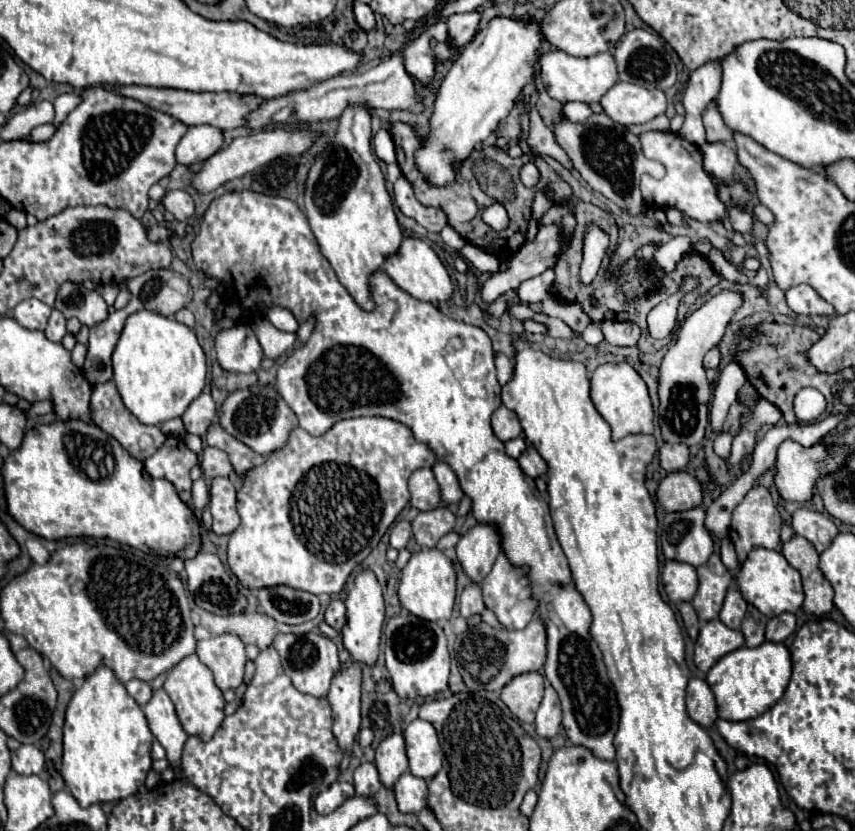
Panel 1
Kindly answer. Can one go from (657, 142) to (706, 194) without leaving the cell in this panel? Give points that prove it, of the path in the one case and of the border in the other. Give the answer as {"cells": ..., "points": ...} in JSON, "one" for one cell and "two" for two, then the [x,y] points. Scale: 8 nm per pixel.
{"cells":"one","points":[[685,168]]}

